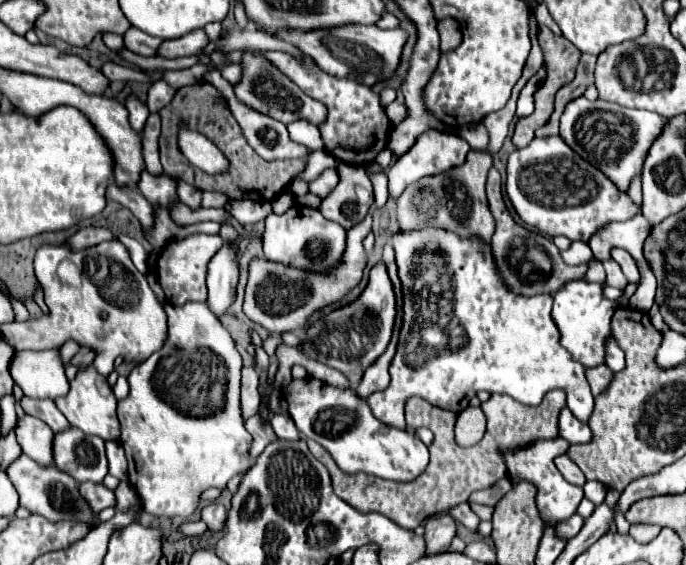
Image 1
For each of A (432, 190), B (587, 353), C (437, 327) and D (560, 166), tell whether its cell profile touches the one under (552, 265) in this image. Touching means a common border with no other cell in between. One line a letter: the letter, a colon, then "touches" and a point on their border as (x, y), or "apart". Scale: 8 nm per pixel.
A: touches (488, 206)
B: touches (567, 283)
C: touches (506, 286)
D: touches (538, 231)

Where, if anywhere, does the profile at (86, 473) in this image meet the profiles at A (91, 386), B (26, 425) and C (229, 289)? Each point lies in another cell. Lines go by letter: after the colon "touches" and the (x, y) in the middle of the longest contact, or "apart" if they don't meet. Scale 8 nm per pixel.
A: touches (85, 433)
B: touches (51, 449)
C: apart

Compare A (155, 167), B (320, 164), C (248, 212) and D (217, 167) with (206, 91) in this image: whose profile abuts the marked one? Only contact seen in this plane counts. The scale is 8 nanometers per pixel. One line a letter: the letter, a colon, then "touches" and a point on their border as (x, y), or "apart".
A: touches (158, 143)
B: touches (303, 171)
C: touches (250, 199)
D: touches (210, 141)

